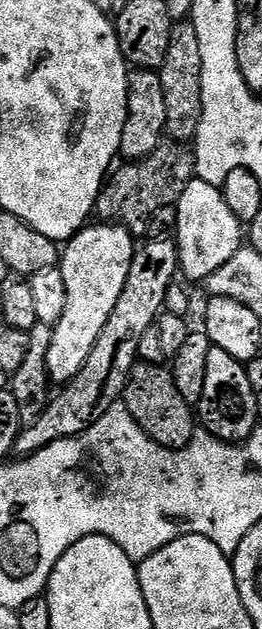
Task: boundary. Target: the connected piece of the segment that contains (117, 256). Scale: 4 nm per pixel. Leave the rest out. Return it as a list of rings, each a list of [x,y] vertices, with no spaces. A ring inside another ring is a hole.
[[[92,223],[63,246],[58,268],[66,289],[66,305],[62,307],[62,319],[58,319],[52,329],[50,347],[46,351],[47,380],[53,386],[63,387],[73,381],[78,371],[82,371],[86,359],[90,359],[90,351],[94,351],[94,343],[98,343],[106,321],[122,295],[131,259],[137,250],[137,246],[132,245],[132,237],[123,225]]]

